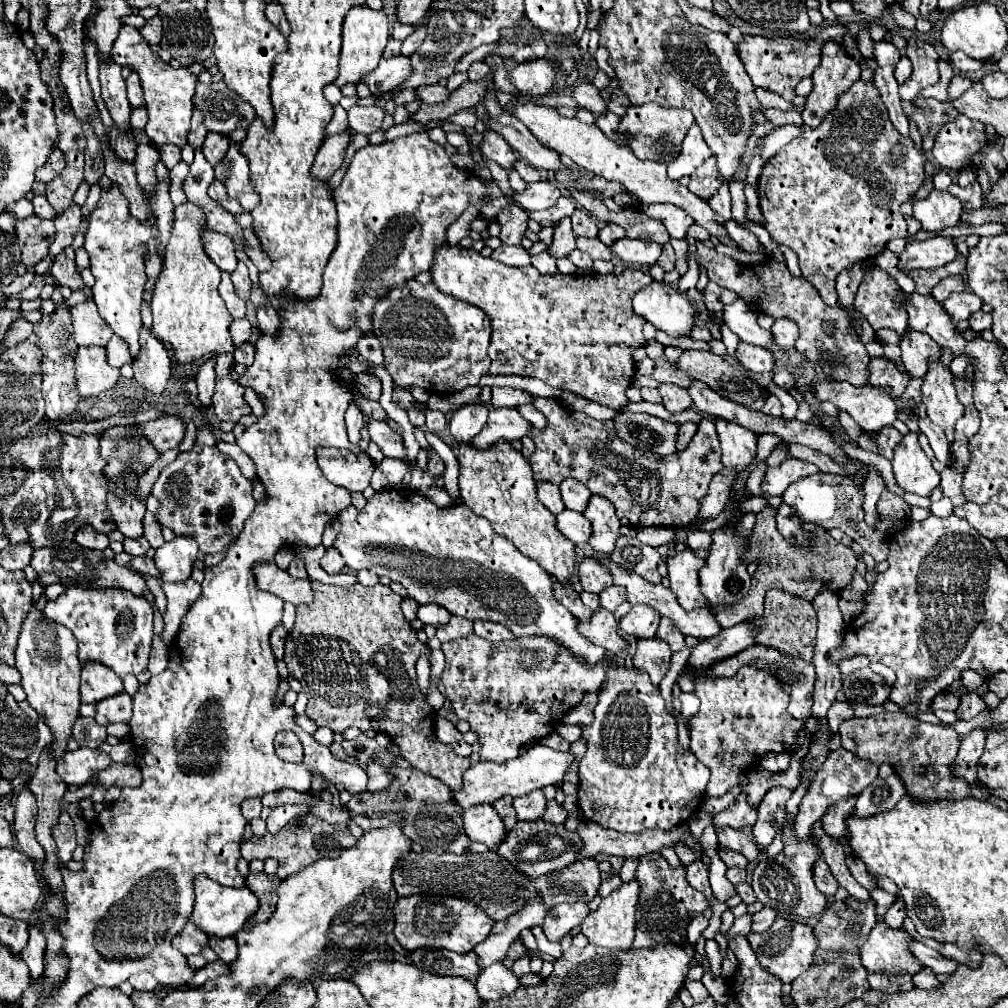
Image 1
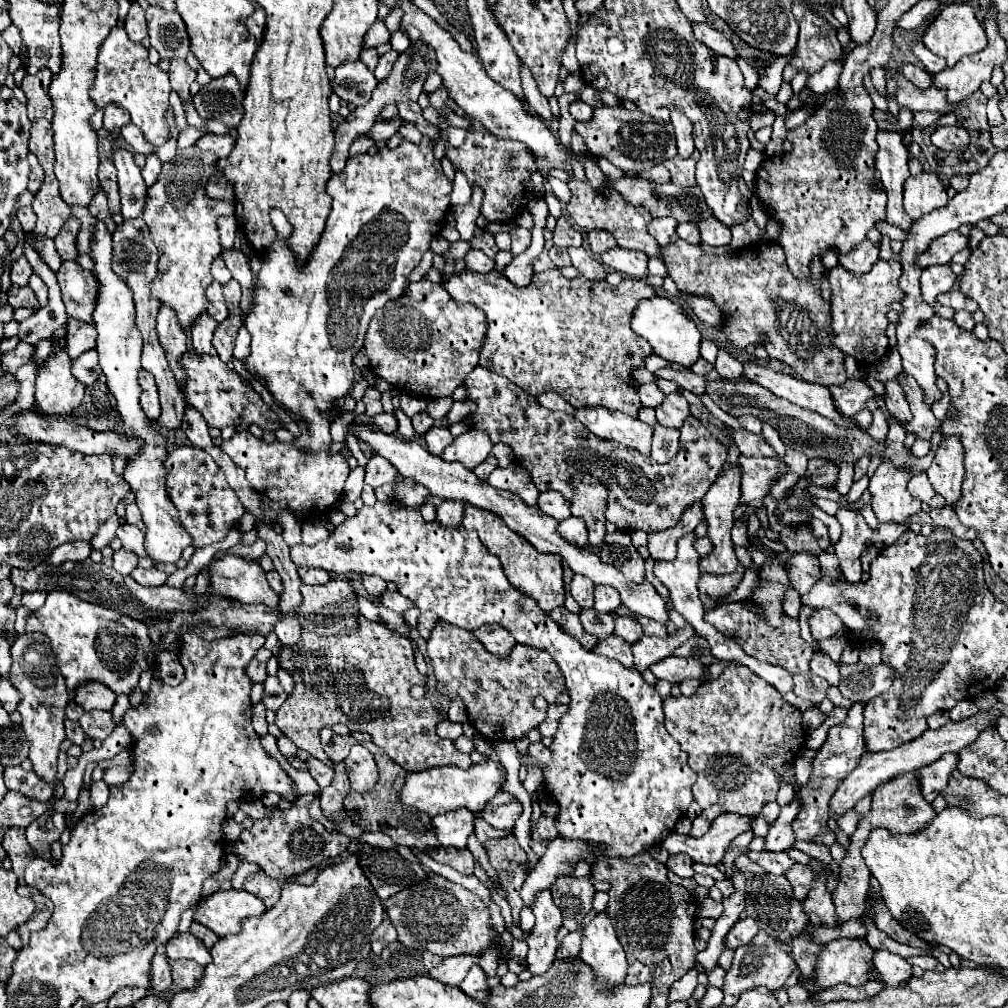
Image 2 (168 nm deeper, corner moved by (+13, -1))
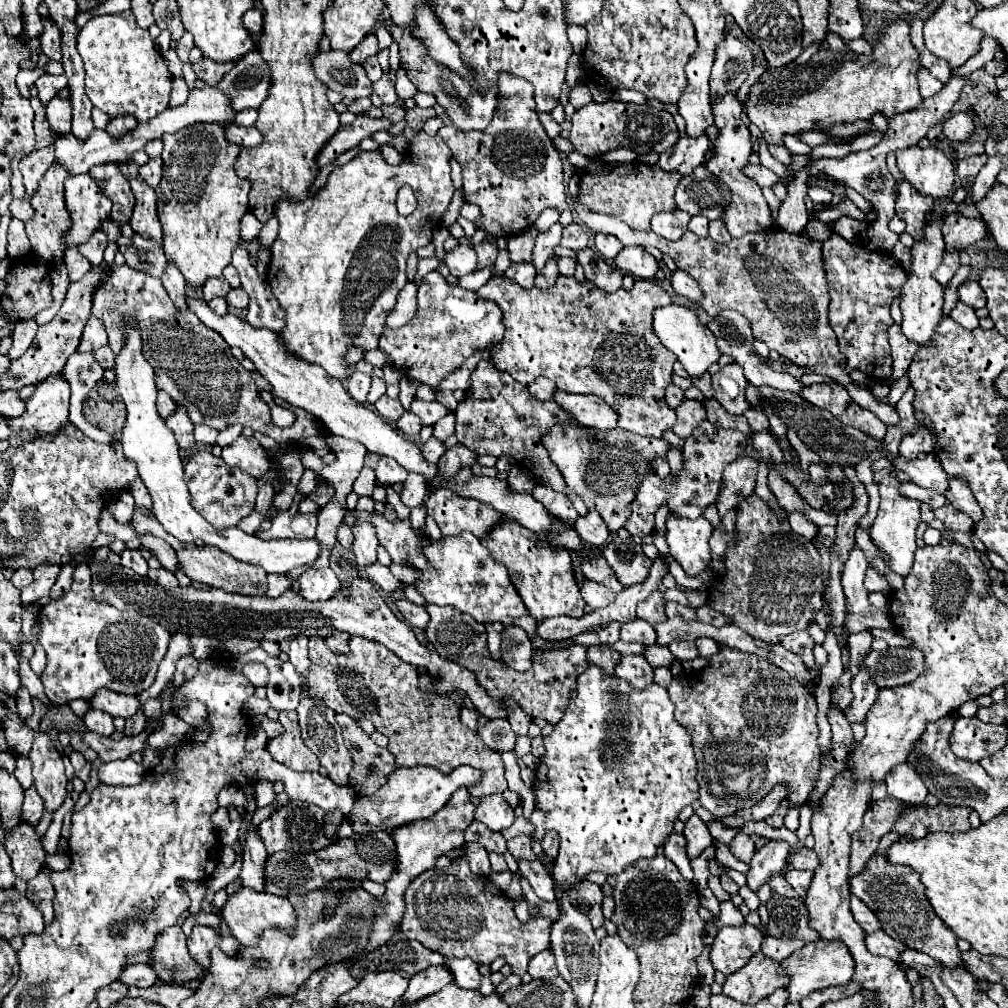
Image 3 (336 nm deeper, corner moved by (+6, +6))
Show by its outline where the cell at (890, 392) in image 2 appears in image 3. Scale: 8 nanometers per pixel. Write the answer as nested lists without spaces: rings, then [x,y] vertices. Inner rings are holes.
[[[892,324],[888,328],[888,336],[890,336],[890,348],[892,348],[892,380],[900,380],[906,372],[908,372],[908,366],[912,364],[914,360],[914,354],[920,350],[918,344],[910,342],[904,334],[902,334],[902,328],[898,324]]]

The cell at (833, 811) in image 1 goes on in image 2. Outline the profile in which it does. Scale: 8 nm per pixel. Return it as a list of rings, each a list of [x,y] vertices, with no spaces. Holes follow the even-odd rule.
[[[977,713],[975,717],[967,719],[967,721],[949,721],[945,727],[933,731],[933,729],[927,729],[921,737],[909,741],[909,743],[903,743],[891,751],[881,751],[881,753],[863,753],[859,765],[855,767],[855,771],[851,771],[839,785],[839,789],[835,791],[833,799],[831,799],[831,813],[839,813],[843,815],[845,811],[849,811],[859,799],[863,799],[865,795],[873,793],[879,785],[899,777],[901,773],[909,773],[909,771],[915,771],[915,769],[921,769],[923,765],[929,765],[933,761],[937,761],[941,755],[945,753],[959,753],[963,747],[967,747],[971,741],[975,741],[975,737],[987,729],[991,723],[995,723],[999,717],[999,713]]]

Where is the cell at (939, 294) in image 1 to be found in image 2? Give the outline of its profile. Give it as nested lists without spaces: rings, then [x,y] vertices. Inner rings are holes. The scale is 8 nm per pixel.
[[[935,265],[935,267],[923,269],[923,275],[921,275],[923,299],[929,305],[935,305],[937,303],[937,295],[951,291],[951,287],[955,285],[955,279],[957,277],[955,277],[955,273],[951,271],[949,265]]]

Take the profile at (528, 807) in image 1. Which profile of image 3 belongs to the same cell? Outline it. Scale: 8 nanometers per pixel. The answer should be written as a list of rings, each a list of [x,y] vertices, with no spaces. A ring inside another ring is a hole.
[[[490,794],[490,796],[484,796],[476,806],[476,820],[486,824],[494,832],[500,832],[512,826],[512,822],[516,820],[516,814],[502,794]]]

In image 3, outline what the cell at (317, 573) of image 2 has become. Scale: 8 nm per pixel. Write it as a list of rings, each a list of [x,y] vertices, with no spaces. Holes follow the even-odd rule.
[[[310,568],[298,578],[298,582],[302,594],[308,600],[328,600],[340,586],[340,580],[332,568],[322,568],[322,570]]]

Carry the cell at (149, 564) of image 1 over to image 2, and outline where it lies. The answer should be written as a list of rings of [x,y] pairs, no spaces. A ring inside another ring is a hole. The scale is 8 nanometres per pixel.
[[[137,567],[137,569],[131,573],[131,577],[133,577],[139,585],[145,585],[145,587],[161,587],[161,585],[165,585],[165,581],[167,581],[167,575],[165,575],[163,571],[157,571],[155,567],[153,567],[153,569],[141,569],[141,567]]]

